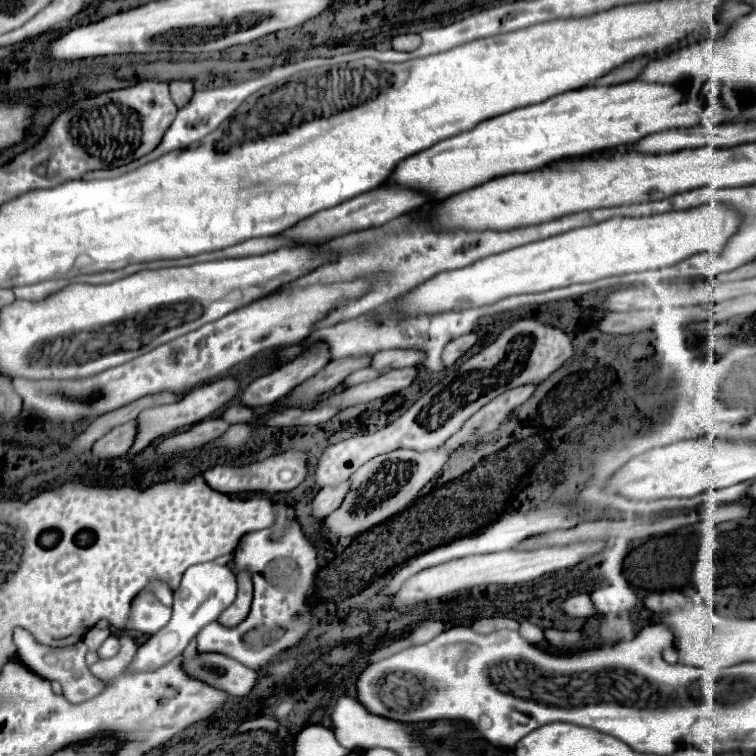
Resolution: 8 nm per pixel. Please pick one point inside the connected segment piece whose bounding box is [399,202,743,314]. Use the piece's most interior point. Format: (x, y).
(621, 245)

